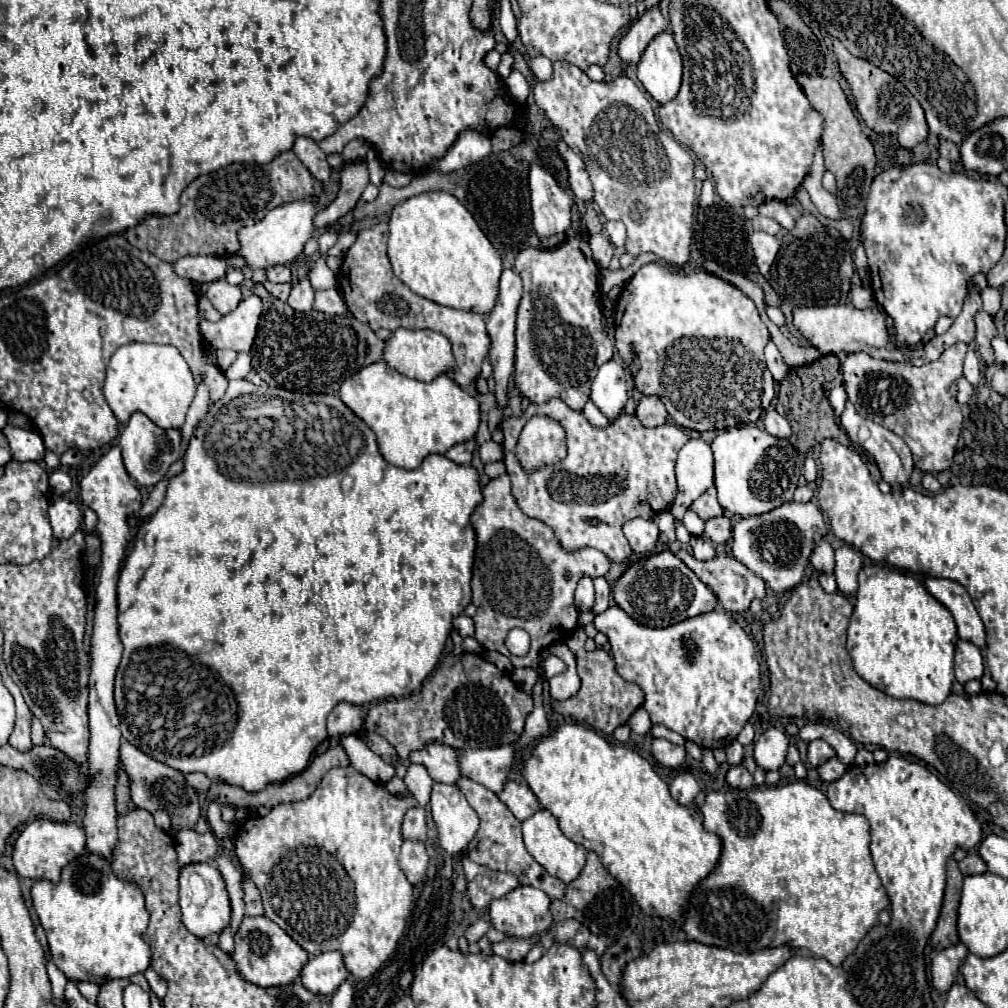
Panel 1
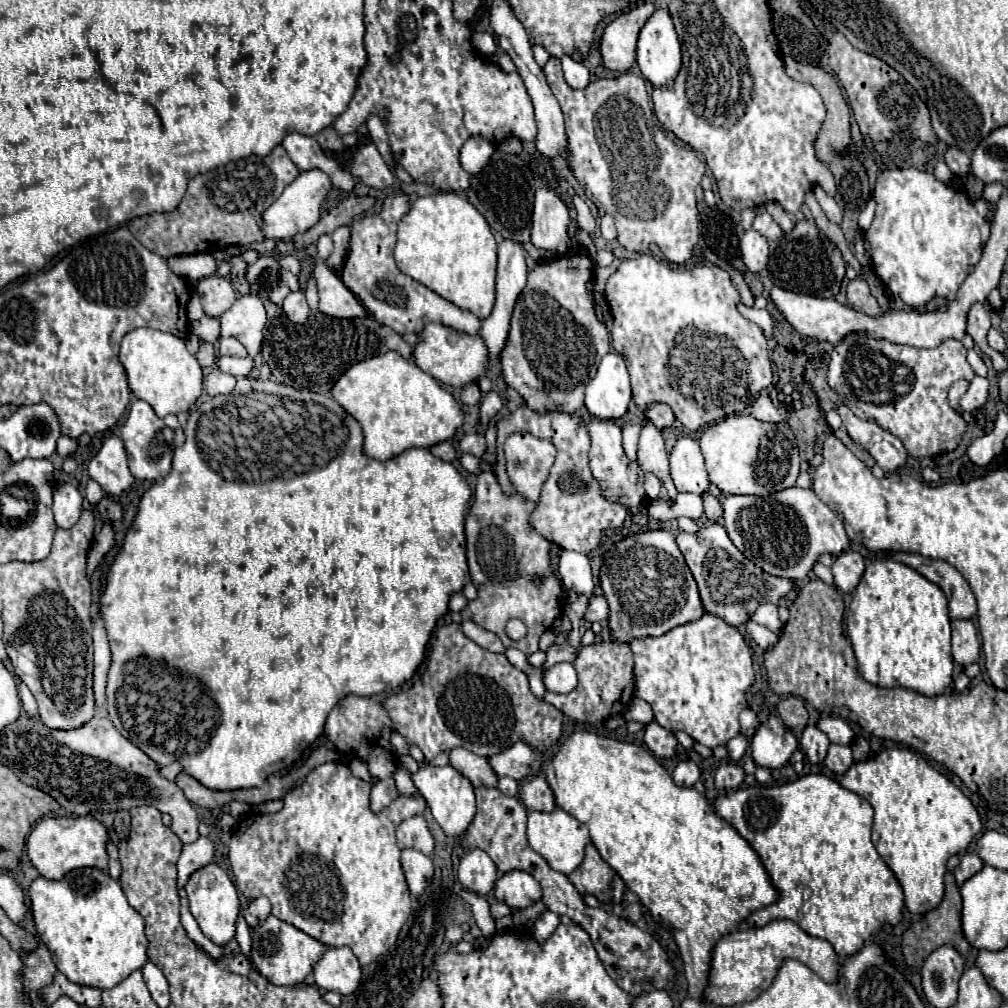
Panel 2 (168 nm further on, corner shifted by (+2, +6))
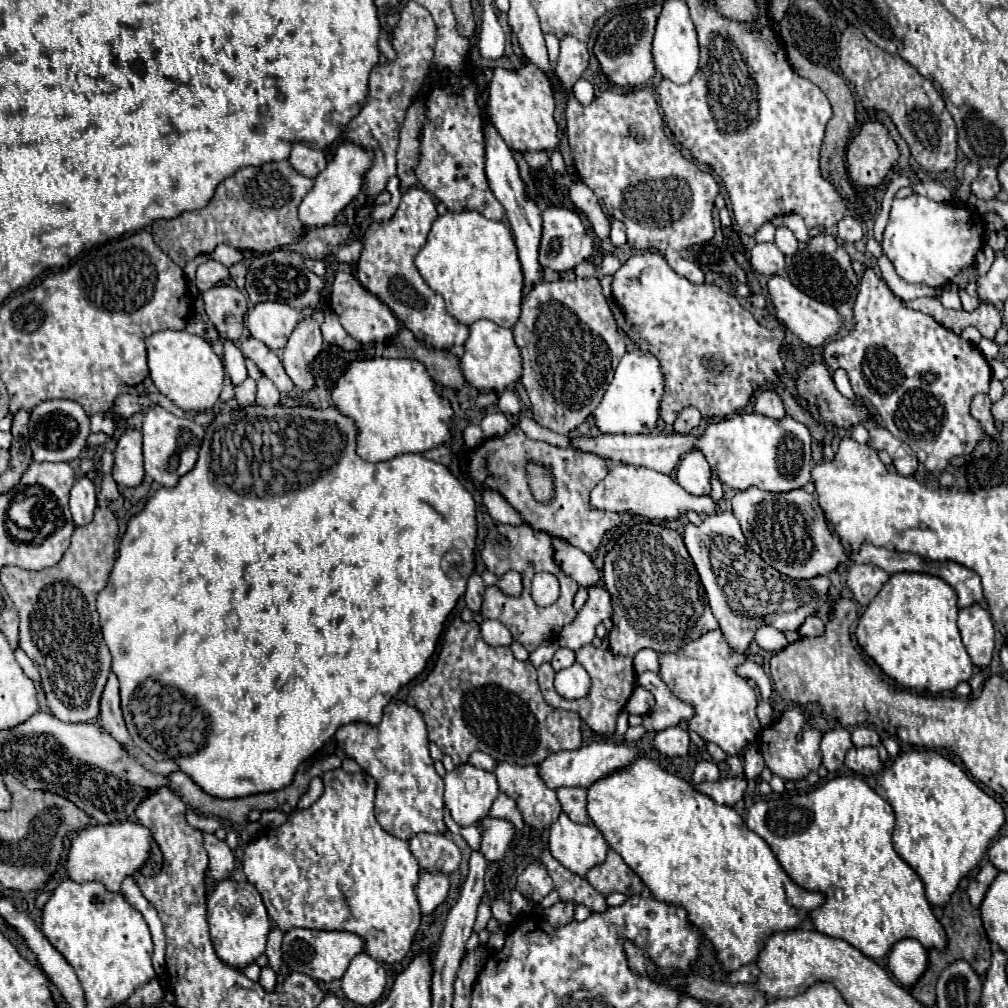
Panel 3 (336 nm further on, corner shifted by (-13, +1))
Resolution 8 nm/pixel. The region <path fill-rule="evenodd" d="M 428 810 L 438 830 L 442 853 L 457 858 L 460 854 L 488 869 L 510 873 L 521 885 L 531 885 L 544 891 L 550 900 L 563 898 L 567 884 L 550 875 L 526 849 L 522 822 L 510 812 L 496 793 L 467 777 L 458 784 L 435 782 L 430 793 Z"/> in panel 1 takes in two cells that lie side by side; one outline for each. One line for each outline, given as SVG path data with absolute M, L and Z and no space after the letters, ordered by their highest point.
M467 777L458 781L458 789L466 795L466 800L474 808L479 818L479 829L463 851L463 856L468 857L478 865L485 865L488 869L510 873L518 879L521 885L531 885L544 891L550 900L563 898L567 884L561 879L550 875L532 854L526 849L523 840L522 822L510 812L508 806L502 803L496 793L479 785Z
M435 782L428 810L438 830L442 853L457 858L473 841L479 829L479 818L457 784Z

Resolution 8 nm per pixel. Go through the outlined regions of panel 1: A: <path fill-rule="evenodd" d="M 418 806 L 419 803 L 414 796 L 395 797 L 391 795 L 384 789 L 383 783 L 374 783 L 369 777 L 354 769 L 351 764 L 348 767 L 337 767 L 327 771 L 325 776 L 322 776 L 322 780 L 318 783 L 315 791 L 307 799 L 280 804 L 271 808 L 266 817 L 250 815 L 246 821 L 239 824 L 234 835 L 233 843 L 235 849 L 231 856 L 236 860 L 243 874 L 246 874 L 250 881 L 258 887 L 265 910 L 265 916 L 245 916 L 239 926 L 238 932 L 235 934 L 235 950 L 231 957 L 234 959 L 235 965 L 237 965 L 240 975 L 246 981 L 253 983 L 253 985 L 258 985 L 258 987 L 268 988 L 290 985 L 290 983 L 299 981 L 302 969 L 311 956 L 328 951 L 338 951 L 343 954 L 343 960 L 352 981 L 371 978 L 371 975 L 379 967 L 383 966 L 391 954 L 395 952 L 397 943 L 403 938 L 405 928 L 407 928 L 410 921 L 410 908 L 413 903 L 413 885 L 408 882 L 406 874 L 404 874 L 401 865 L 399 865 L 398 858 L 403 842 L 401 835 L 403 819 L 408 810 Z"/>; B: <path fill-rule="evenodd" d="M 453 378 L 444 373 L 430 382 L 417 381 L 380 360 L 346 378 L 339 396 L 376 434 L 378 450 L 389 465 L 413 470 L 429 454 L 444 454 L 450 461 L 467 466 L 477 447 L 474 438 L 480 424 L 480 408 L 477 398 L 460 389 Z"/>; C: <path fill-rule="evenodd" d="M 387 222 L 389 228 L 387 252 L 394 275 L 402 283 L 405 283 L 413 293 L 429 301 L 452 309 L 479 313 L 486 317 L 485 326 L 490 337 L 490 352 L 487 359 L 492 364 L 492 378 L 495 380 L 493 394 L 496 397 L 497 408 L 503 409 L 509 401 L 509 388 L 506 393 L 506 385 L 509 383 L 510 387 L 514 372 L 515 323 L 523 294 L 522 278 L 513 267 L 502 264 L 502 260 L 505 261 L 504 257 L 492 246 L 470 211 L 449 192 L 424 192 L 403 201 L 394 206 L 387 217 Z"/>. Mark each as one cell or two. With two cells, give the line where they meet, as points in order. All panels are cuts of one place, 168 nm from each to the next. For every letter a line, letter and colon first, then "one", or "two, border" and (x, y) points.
A: two, border (264, 916), (267, 916), (276, 923), (310, 956)
B: two, border (473, 439), (458, 442), (442, 453)
C: two, border (505, 266), (499, 276), (495, 303), (486, 316)

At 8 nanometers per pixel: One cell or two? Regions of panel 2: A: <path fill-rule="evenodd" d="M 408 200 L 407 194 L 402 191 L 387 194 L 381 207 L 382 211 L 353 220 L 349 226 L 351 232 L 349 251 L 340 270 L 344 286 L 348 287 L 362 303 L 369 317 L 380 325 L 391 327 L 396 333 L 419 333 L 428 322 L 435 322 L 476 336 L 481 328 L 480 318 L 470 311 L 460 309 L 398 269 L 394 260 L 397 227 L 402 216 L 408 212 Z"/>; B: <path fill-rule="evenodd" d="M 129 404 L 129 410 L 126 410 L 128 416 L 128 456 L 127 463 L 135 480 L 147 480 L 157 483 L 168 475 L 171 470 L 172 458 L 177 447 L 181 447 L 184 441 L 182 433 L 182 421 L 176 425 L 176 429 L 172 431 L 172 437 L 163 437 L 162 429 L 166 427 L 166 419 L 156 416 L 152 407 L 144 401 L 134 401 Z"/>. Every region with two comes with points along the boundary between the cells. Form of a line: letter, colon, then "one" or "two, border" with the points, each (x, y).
A: one
B: one

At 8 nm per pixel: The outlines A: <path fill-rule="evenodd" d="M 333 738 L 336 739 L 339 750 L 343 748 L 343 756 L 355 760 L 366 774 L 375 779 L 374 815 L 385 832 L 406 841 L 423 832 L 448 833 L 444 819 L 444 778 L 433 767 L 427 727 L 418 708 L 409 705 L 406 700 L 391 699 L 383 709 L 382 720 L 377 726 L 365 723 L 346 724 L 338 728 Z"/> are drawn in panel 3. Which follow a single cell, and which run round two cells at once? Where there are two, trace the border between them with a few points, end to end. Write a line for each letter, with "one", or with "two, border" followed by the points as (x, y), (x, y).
A: one

